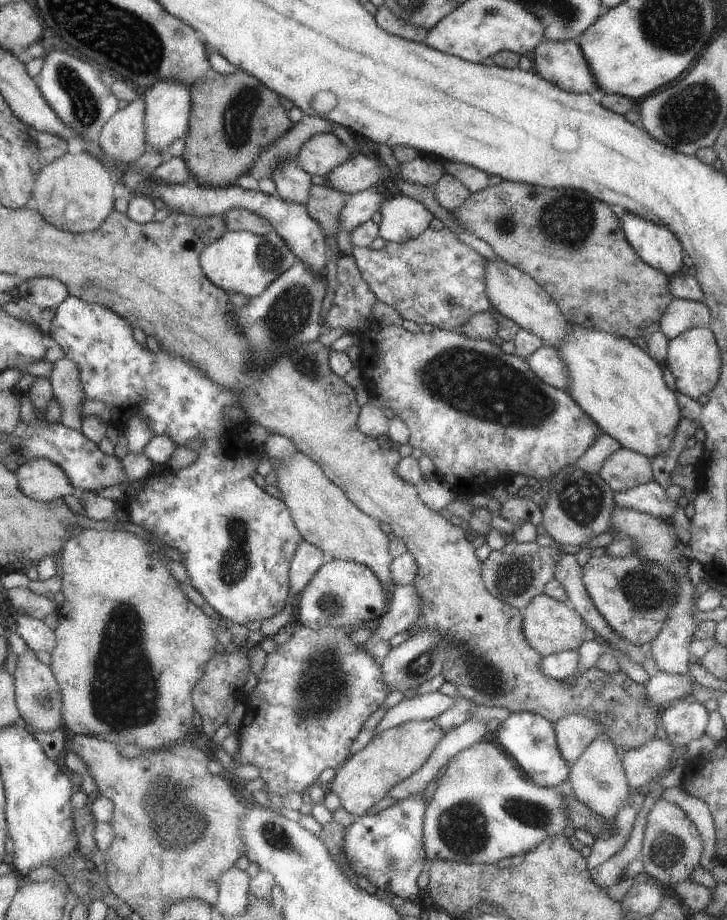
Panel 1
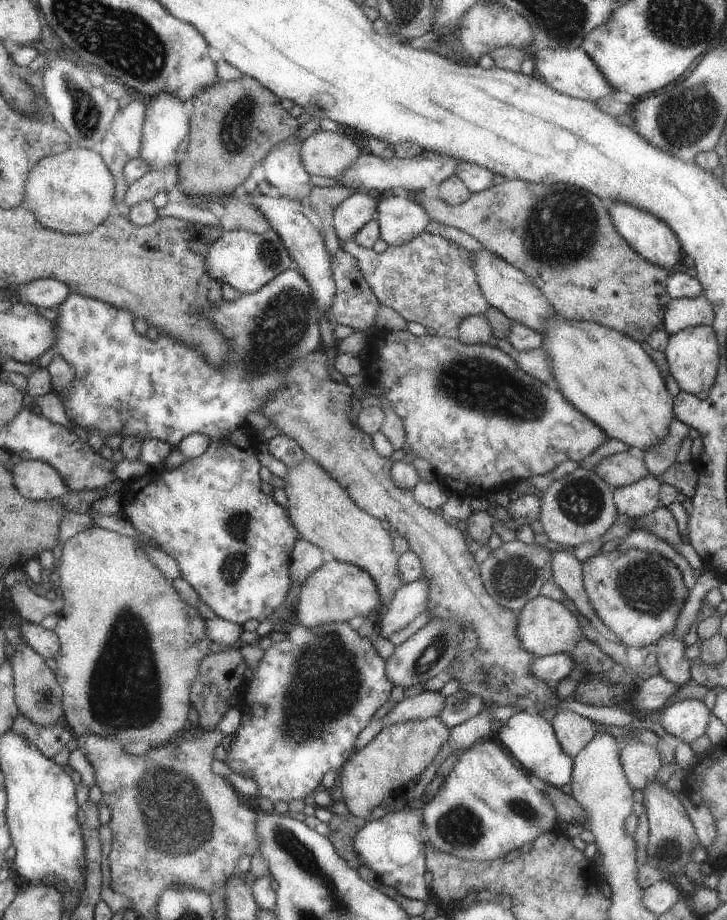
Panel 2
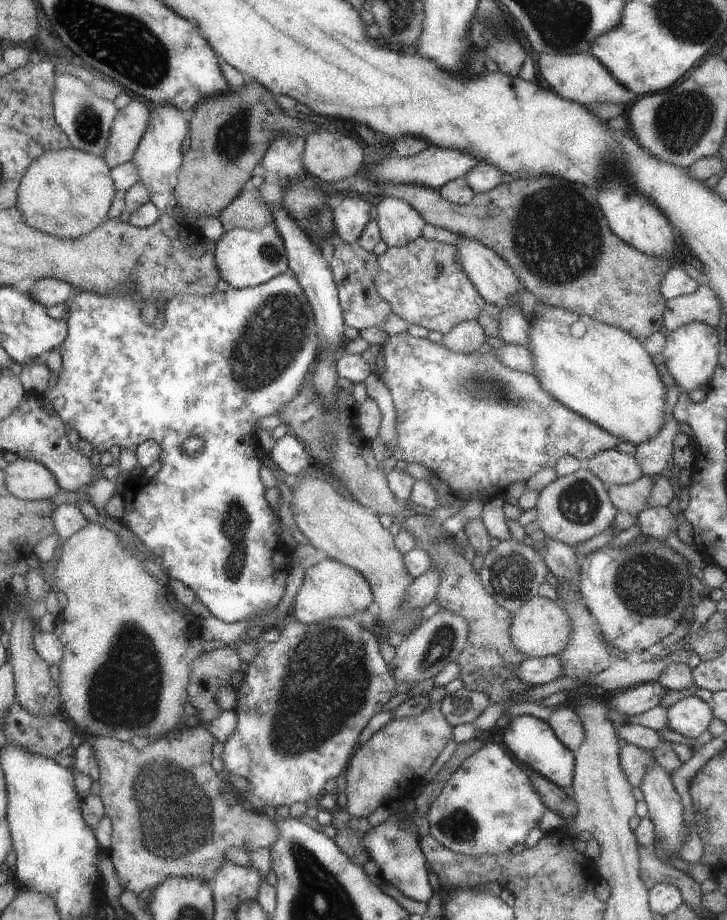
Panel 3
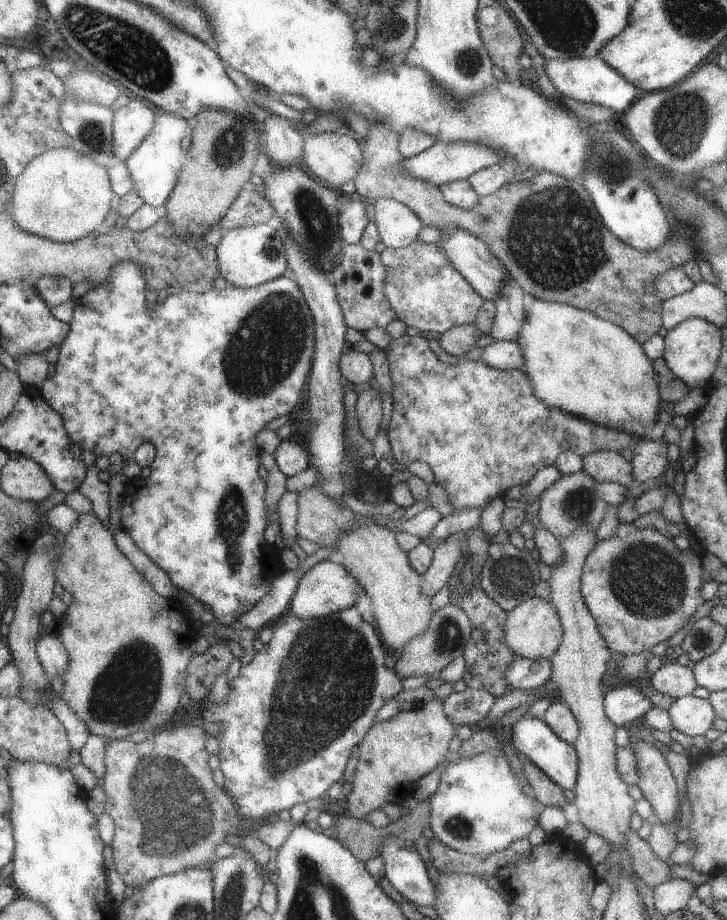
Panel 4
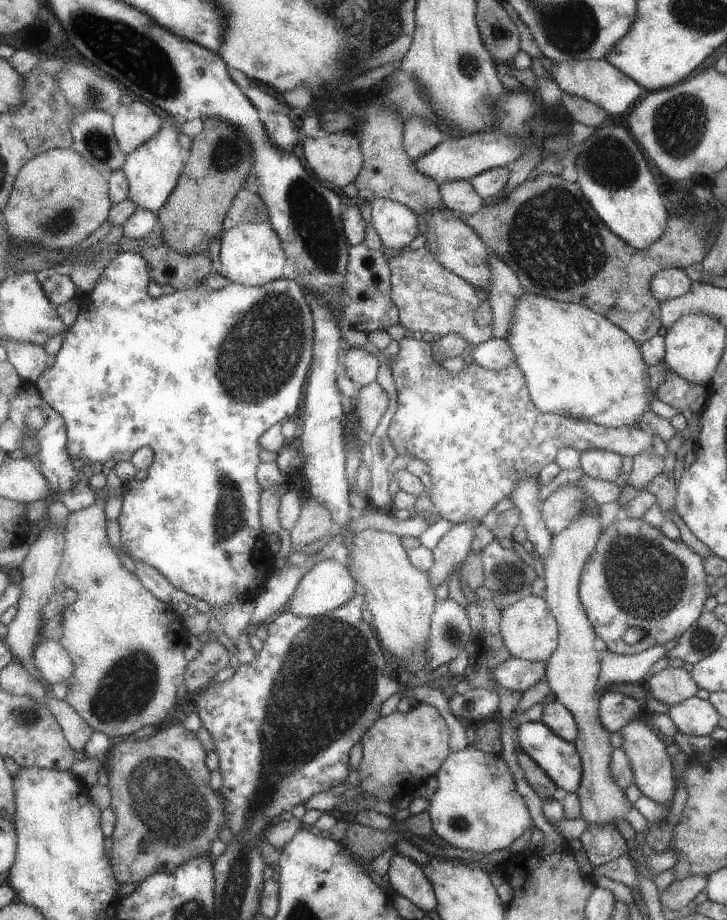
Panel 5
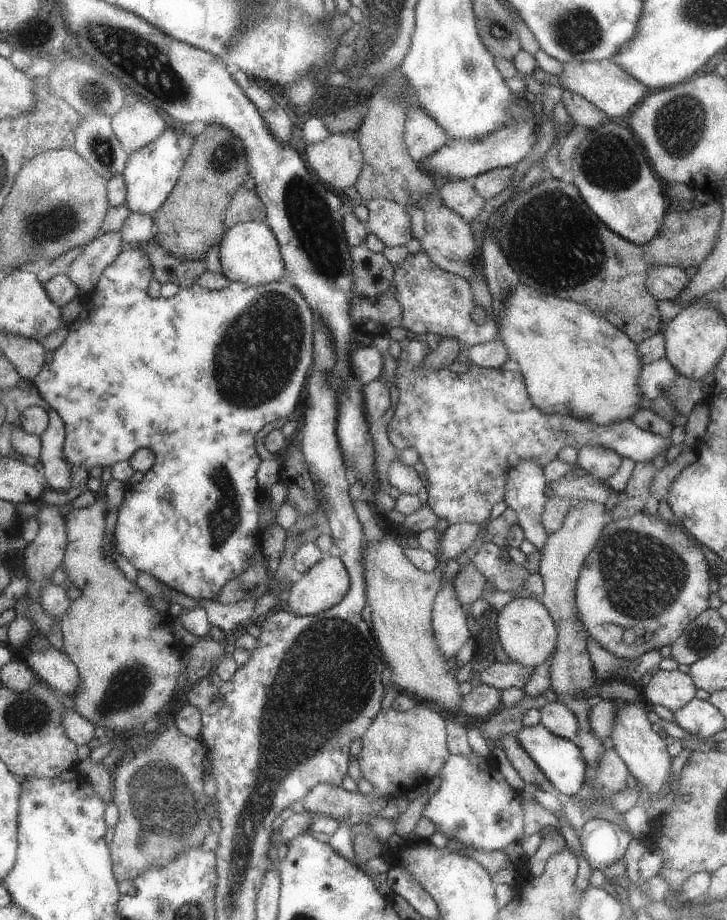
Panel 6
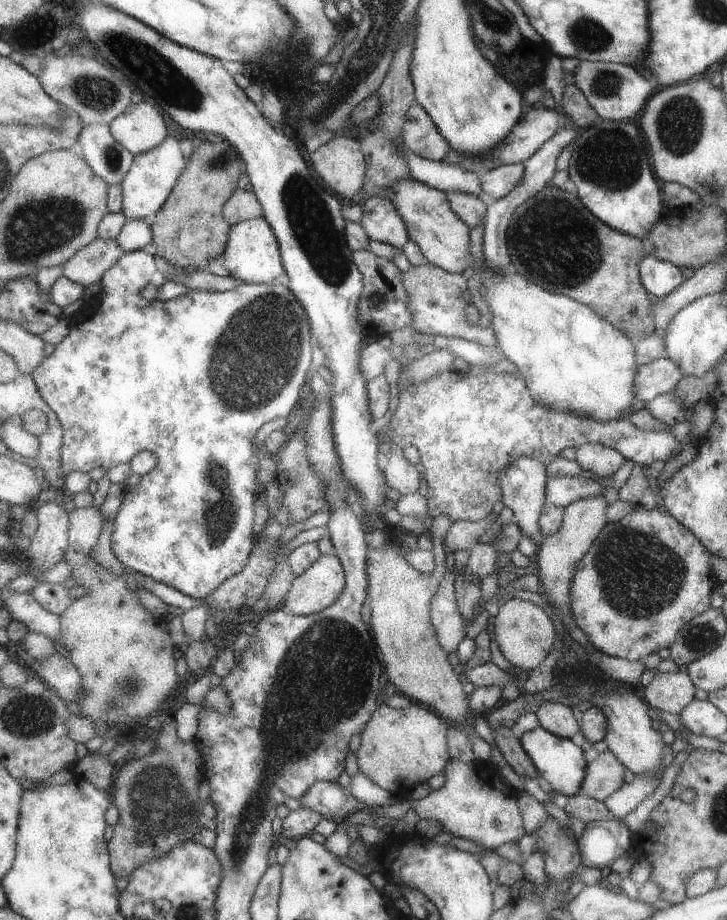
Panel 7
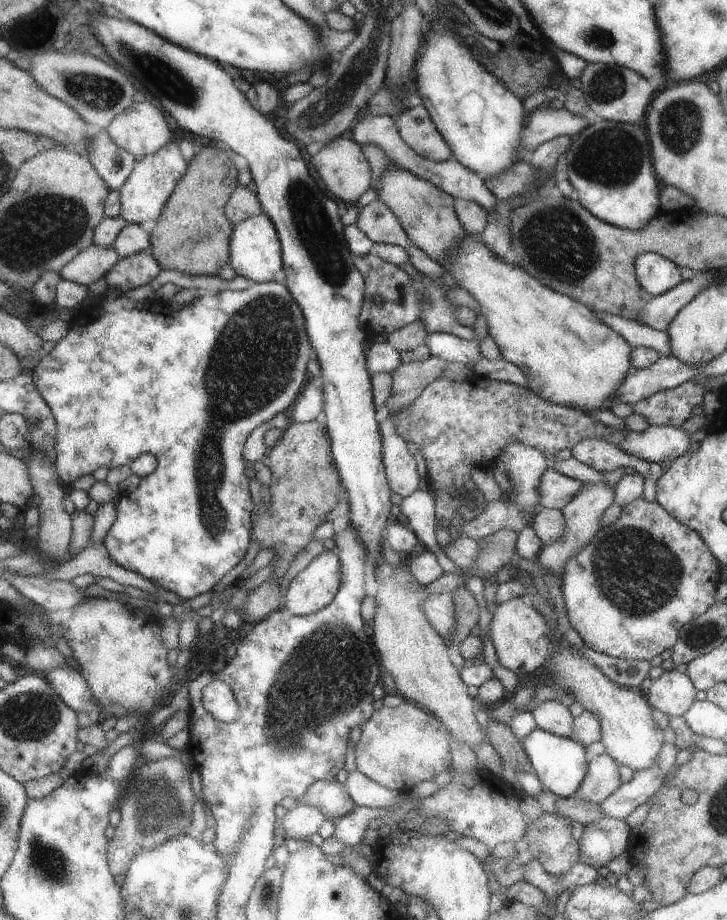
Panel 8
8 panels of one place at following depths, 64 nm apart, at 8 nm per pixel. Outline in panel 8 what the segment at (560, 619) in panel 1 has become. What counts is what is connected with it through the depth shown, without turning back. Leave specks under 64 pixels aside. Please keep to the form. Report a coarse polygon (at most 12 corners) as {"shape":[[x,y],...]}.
{"shape":[[520,597],[488,624],[497,662],[519,678],[547,659],[551,628]]}

